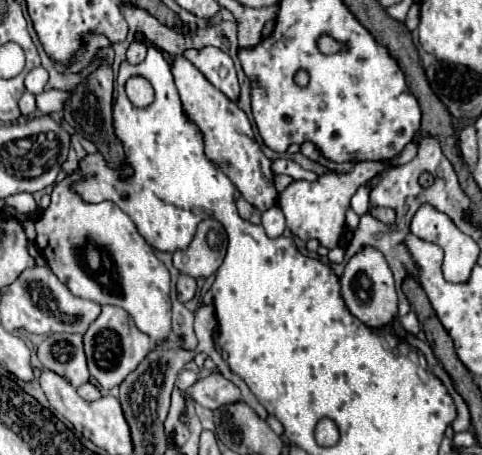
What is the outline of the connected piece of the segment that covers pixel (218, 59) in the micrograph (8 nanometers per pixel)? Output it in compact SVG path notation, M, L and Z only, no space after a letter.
M205 47L201 51L189 49L189 51L185 51L185 57L189 61L193 61L193 65L197 65L197 69L201 69L201 73L219 91L223 91L231 101L237 99L239 83L237 83L233 61L231 61L231 57L227 53L223 53L223 51L215 49L215 47Z

